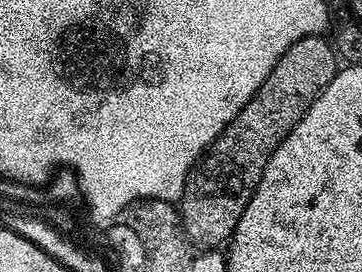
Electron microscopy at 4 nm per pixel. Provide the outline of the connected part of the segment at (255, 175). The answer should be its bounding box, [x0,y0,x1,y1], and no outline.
[179,35,339,249]

